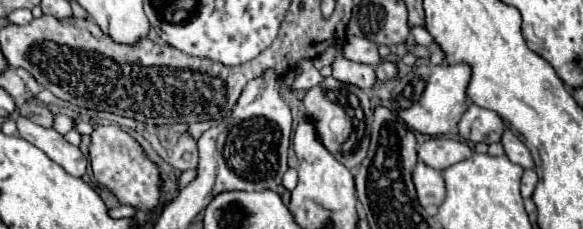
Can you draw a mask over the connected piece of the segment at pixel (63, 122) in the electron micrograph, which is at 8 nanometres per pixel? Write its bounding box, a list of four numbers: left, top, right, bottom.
[53,111,73,135]

